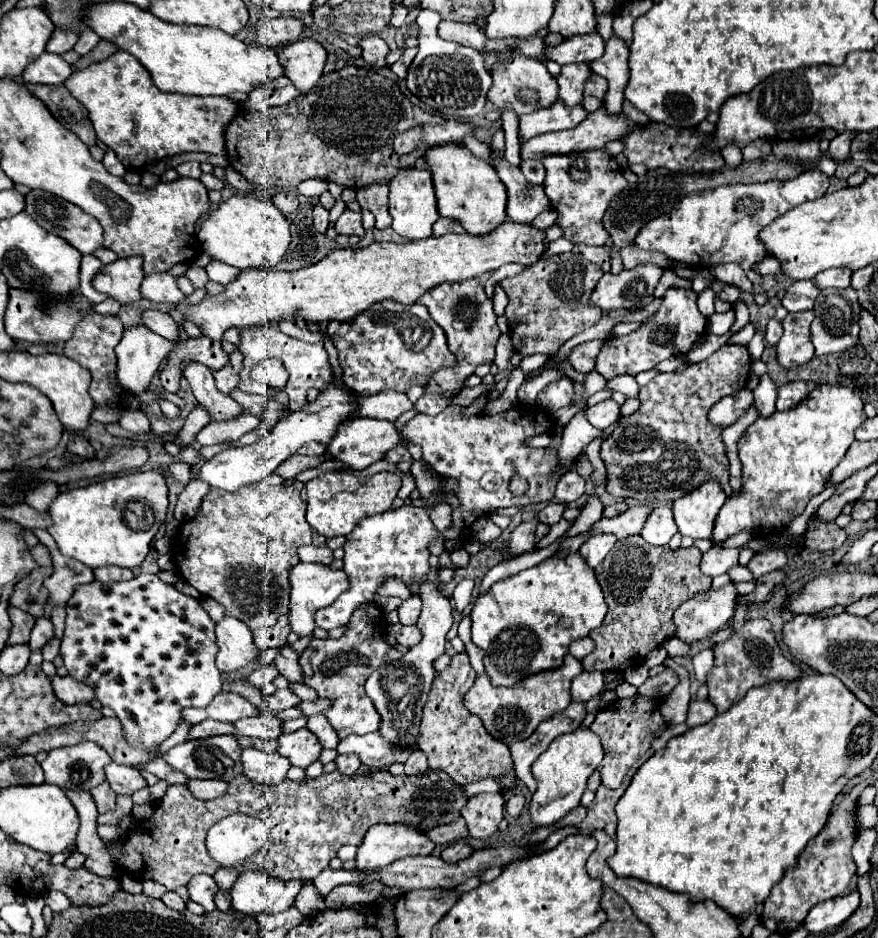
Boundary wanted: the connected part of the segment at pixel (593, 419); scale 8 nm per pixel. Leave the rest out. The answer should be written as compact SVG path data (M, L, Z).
M609 398L609 400L603 400L603 402L595 404L595 406L589 406L585 410L585 414L587 414L587 420L595 428L605 430L613 422L617 422L617 418L619 418L619 404L613 398Z

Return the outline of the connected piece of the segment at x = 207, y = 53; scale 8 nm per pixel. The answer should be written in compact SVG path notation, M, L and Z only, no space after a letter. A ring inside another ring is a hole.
M93 4L91 12L87 12L87 26L101 38L139 58L139 62L149 68L157 88L163 92L195 96L231 96L233 92L249 94L261 84L283 76L283 66L271 48L245 44L235 36L209 26L169 24L133 4Z

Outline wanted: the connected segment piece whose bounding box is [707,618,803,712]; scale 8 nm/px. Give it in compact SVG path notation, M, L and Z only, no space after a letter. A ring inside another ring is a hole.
M765 618L745 622L745 626L739 632L733 632L733 636L727 642L717 644L713 652L715 652L715 668L709 674L707 688L709 700L717 708L717 712L725 712L727 708L731 708L747 694L747 690L755 686L765 686L771 682L793 682L803 674L799 666L795 666L791 660L783 656L773 626Z

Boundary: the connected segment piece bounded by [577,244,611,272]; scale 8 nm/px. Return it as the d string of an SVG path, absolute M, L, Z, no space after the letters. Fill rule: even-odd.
M577 244L577 248L579 248L579 252L581 252L589 262L601 266L603 272L609 272L611 258L609 258L609 254L607 254L603 248L599 248L599 246L587 246L587 244Z

